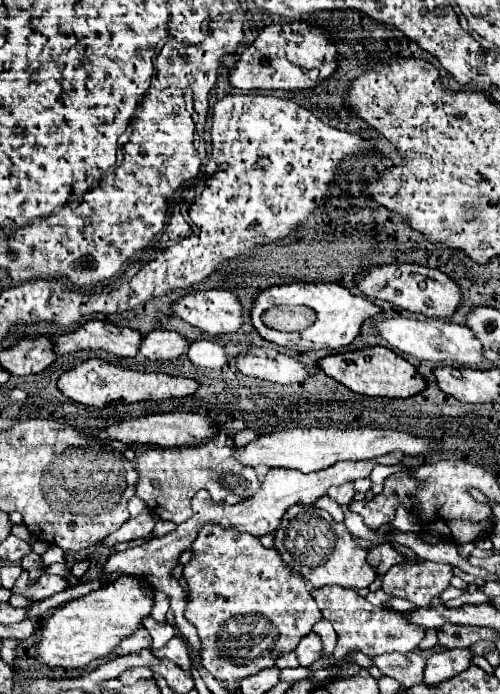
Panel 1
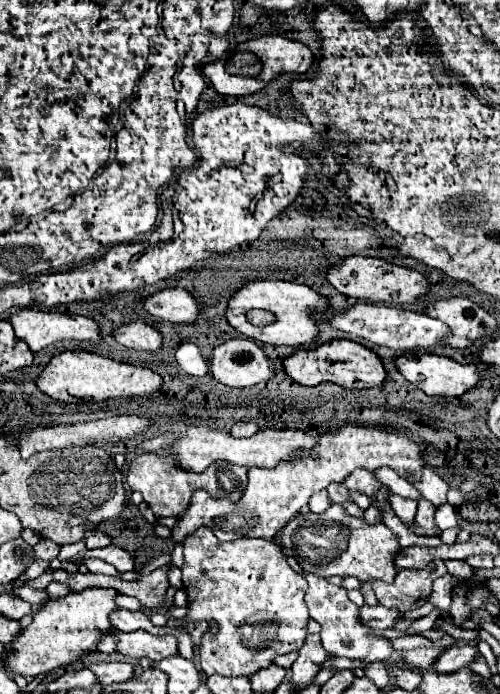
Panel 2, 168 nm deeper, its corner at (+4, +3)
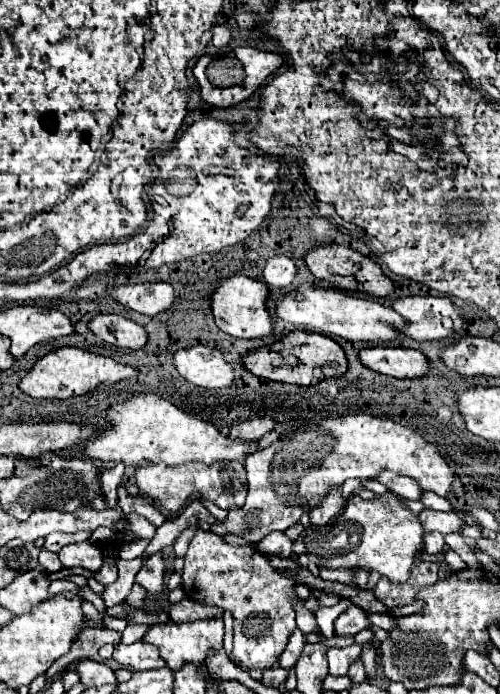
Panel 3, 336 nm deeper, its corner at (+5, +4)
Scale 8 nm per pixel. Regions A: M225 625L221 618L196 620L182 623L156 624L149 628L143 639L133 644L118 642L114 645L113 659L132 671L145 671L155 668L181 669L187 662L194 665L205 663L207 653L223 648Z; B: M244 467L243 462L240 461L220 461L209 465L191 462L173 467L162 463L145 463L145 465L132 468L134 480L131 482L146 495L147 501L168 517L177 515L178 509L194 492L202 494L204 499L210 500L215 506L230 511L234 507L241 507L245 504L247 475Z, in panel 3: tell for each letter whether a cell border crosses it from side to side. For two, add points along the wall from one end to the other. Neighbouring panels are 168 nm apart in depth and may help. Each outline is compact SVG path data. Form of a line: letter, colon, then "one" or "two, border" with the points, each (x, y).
A: two, border (143, 639), (158, 649), (158, 652), (167, 664)
B: one

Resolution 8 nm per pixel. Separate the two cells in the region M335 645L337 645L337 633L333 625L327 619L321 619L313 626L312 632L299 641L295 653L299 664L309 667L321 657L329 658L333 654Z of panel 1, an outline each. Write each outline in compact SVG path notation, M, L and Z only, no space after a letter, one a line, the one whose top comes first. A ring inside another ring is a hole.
M321 619L313 626L312 632L319 636L323 644L322 657L329 658L333 654L335 645L337 645L337 633L333 629L333 625L327 619Z
M314 632L304 636L299 645L296 646L295 653L298 658L298 662L303 667L309 667L322 657L323 644Z

